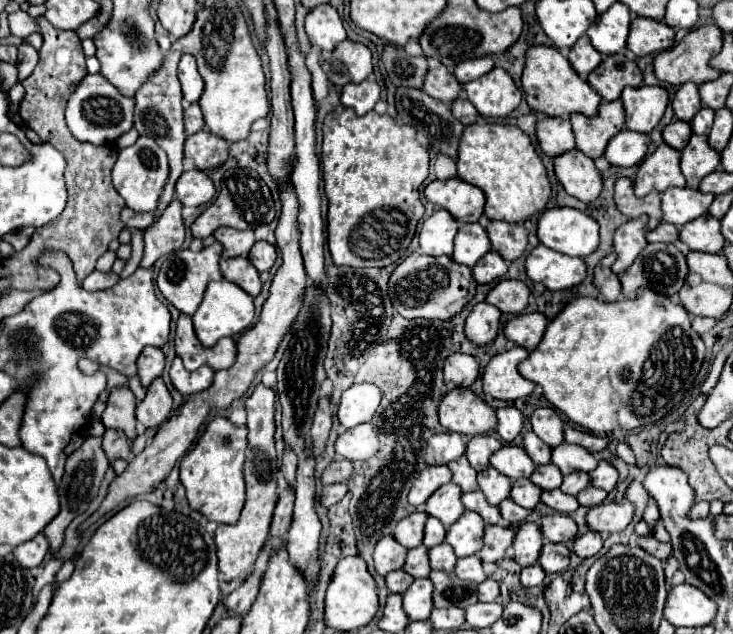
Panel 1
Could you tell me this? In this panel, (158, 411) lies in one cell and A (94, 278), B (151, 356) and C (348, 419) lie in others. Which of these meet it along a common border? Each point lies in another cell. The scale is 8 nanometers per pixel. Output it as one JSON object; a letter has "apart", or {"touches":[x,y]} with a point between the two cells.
{"A":"apart","B":{"touches":[153,381]},"C":"apart"}

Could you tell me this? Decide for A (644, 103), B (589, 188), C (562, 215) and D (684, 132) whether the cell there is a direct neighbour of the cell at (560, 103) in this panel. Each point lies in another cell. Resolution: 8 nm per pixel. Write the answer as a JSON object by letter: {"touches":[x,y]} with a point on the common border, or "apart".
{"A":"apart","B":"apart","C":"apart","D":"apart"}

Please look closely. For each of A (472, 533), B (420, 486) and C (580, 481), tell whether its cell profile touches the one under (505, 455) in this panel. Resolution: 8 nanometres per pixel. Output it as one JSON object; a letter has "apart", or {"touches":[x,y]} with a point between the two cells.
{"A":"apart","B":"apart","C":"apart"}

